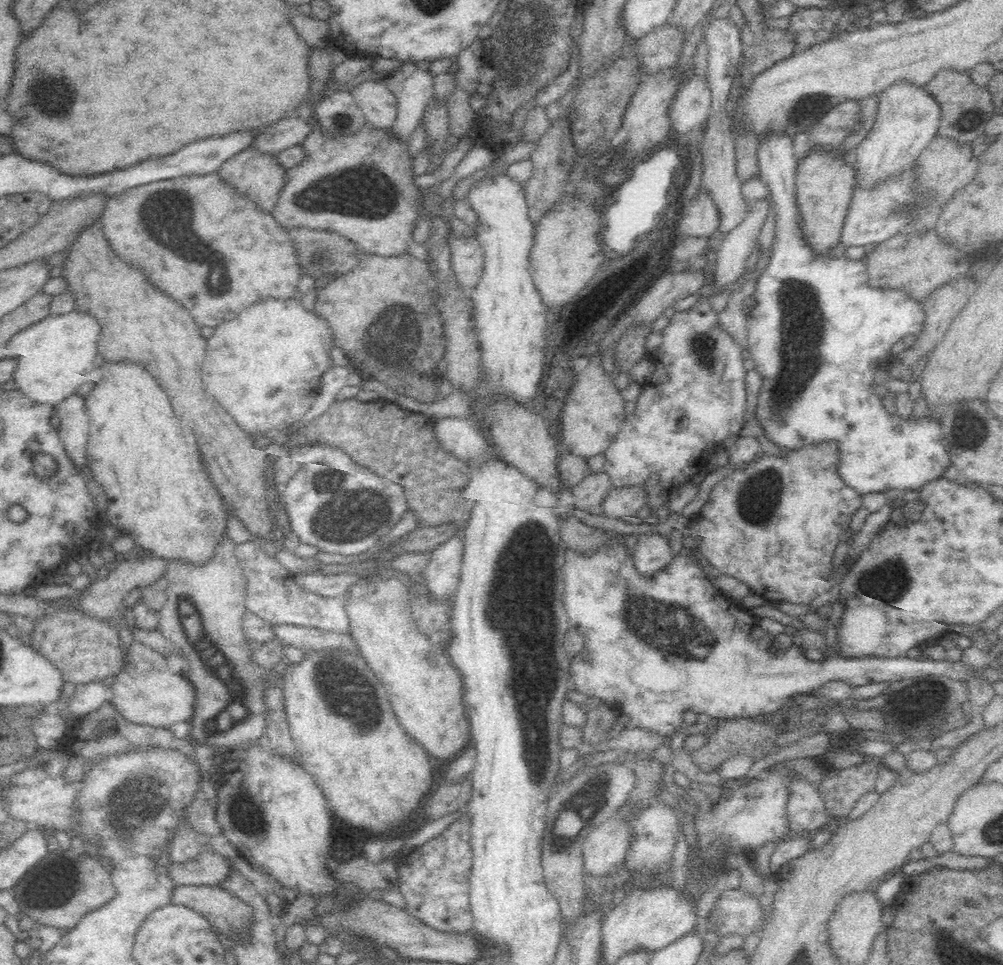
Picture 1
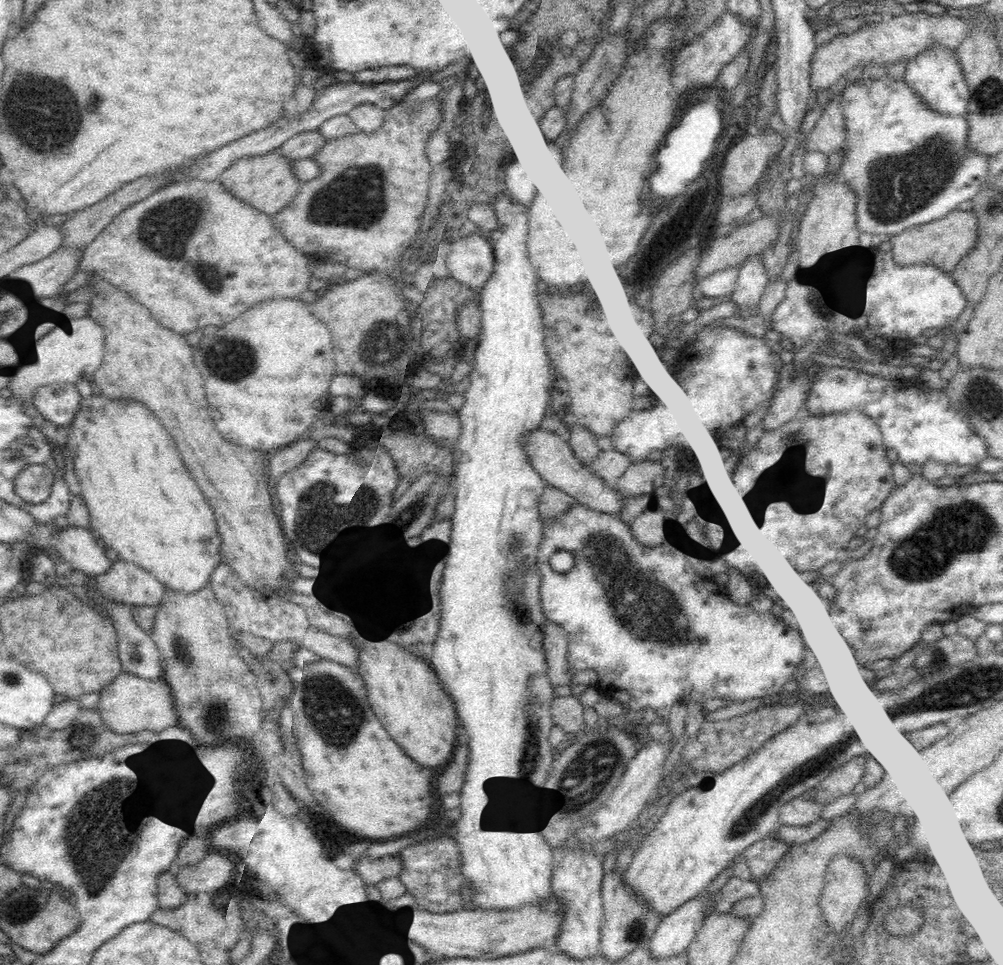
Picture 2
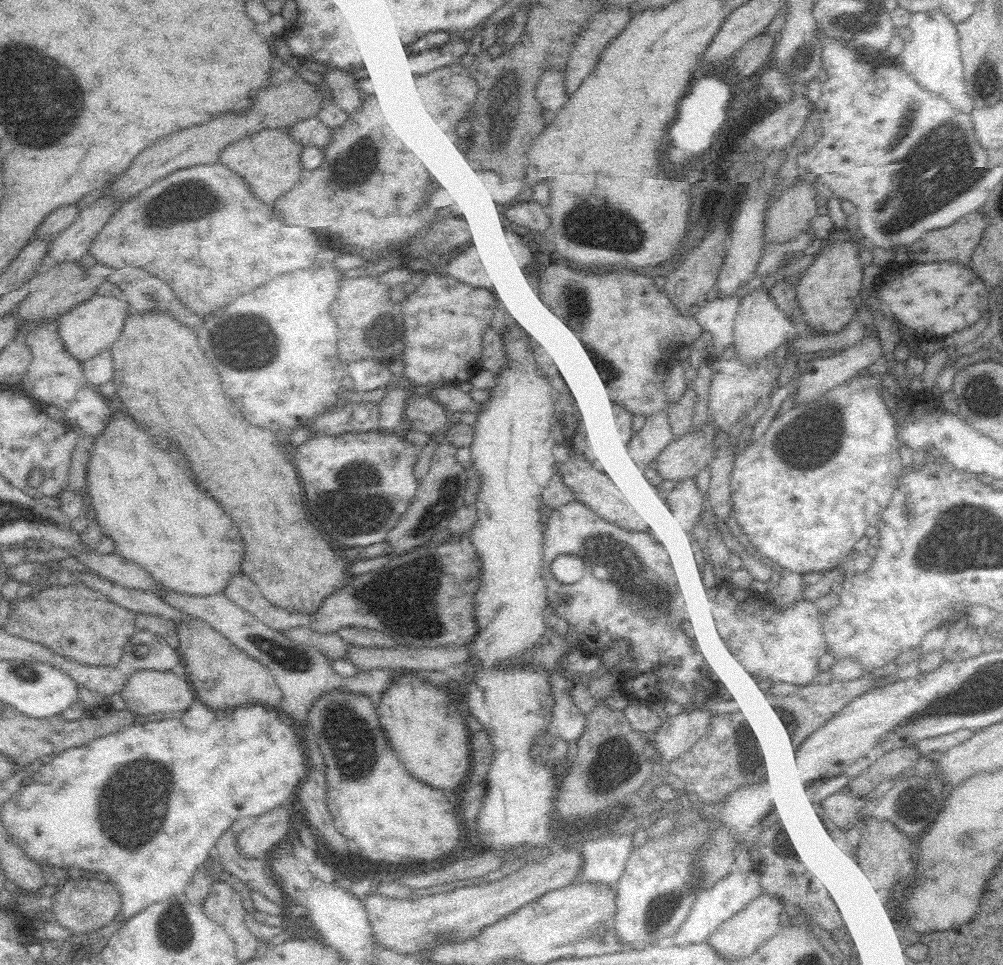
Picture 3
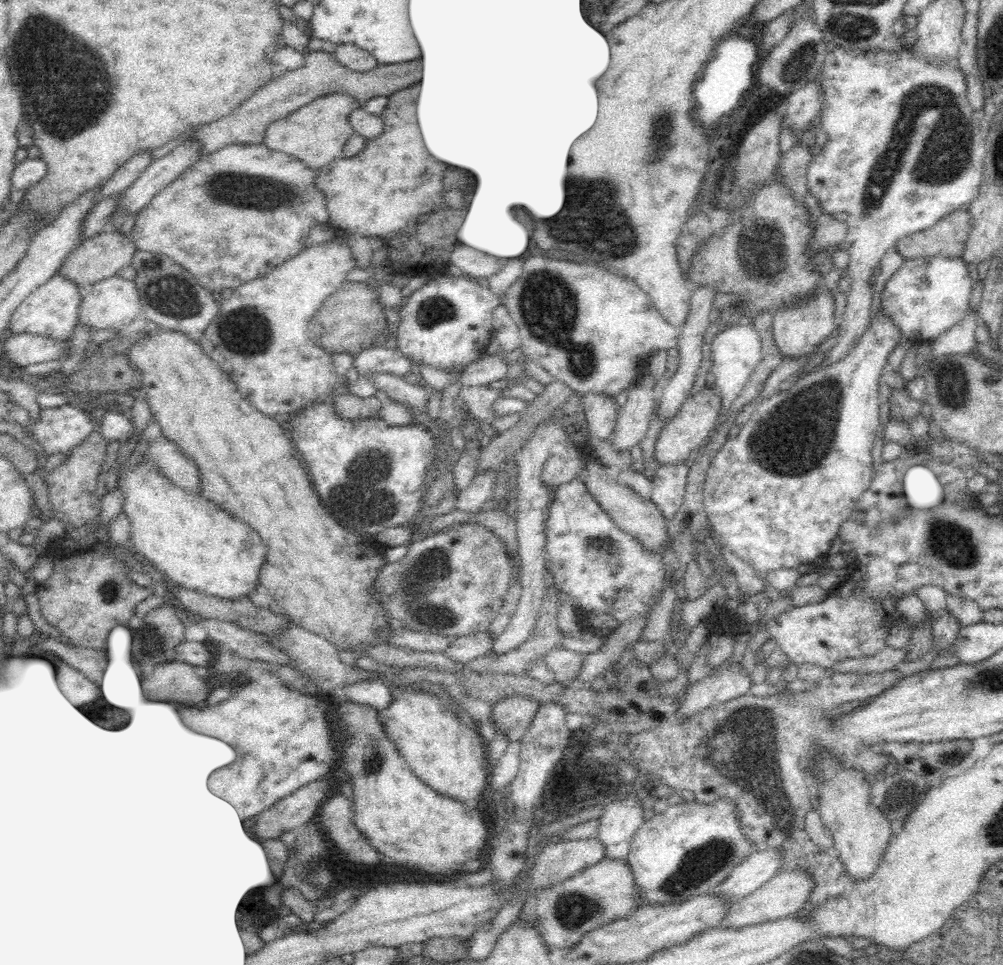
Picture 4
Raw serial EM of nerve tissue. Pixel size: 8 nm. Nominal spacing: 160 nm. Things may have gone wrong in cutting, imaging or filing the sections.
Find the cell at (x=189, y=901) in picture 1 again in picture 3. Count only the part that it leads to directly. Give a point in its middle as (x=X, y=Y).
(x=224, y=906)

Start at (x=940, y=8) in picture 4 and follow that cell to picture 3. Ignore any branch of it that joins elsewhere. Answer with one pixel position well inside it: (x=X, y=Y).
(x=932, y=57)

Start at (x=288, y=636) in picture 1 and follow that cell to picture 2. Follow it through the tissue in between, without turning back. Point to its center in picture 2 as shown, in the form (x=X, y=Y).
(x=340, y=650)

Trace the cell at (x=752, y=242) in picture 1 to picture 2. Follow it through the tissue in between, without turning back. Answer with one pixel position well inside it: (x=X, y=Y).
(x=752, y=280)

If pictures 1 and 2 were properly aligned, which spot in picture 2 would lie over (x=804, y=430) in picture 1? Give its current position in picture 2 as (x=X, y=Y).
(x=825, y=416)

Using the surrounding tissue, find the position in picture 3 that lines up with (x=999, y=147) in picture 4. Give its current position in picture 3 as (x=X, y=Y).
(x=999, y=142)

